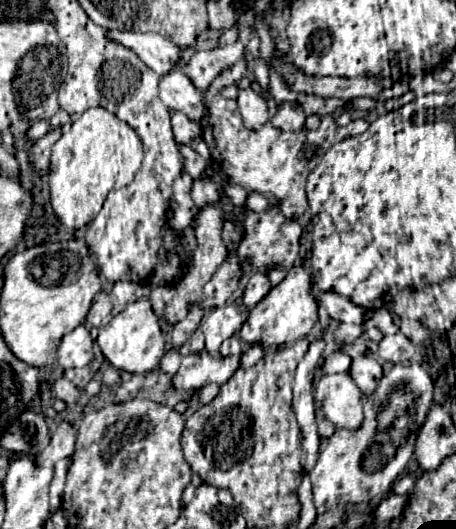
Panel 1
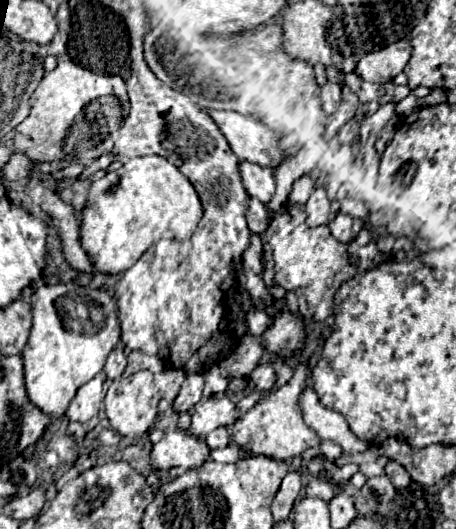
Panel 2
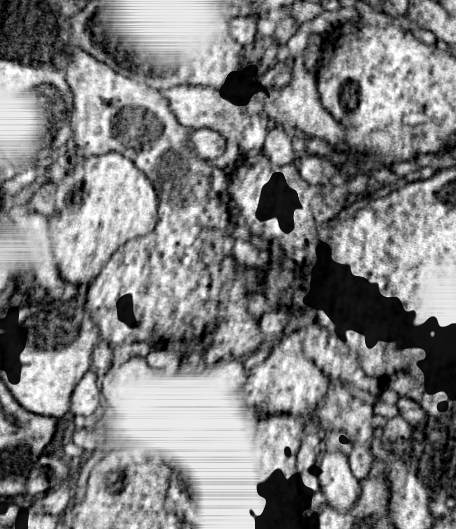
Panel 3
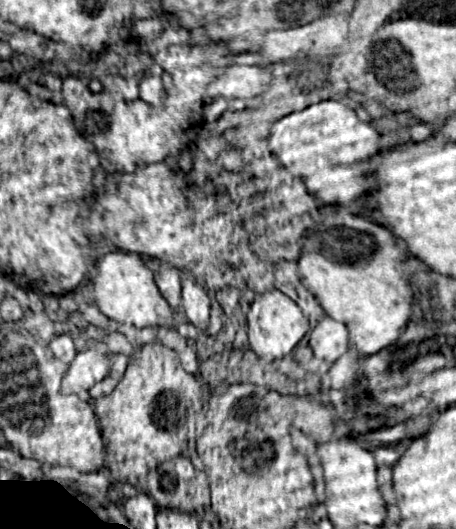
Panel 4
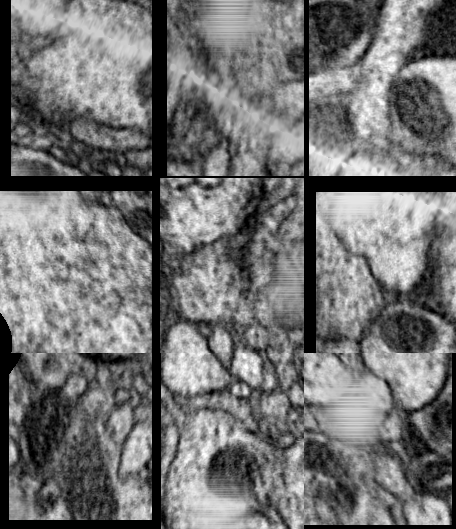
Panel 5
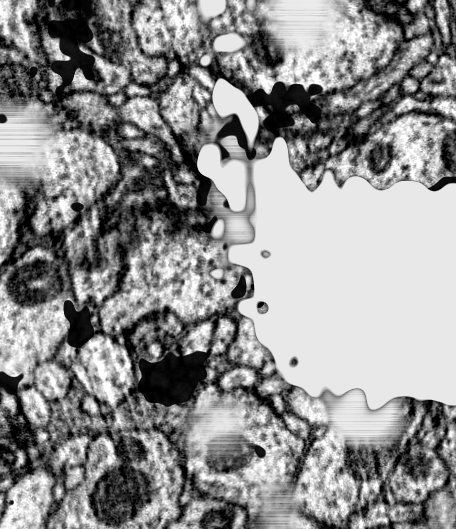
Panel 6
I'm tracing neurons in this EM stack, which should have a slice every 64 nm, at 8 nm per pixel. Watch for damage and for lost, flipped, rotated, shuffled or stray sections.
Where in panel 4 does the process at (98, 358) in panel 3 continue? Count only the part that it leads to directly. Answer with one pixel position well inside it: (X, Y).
(306, 300)

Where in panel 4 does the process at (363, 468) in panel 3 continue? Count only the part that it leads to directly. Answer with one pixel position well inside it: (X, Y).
(62, 346)

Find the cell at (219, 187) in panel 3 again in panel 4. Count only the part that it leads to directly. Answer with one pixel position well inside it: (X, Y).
(251, 104)

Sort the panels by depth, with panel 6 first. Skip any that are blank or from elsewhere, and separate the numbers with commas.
6, 4, 5, 1, 2, 3

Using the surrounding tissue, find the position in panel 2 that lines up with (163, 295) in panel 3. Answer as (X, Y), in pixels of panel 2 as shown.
(181, 313)

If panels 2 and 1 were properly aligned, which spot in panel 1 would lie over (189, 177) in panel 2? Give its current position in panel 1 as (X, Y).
(126, 120)

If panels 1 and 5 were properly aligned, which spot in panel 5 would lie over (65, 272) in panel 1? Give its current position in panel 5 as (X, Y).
(402, 340)

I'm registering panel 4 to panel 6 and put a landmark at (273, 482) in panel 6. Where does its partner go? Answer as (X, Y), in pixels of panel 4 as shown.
(125, 443)

